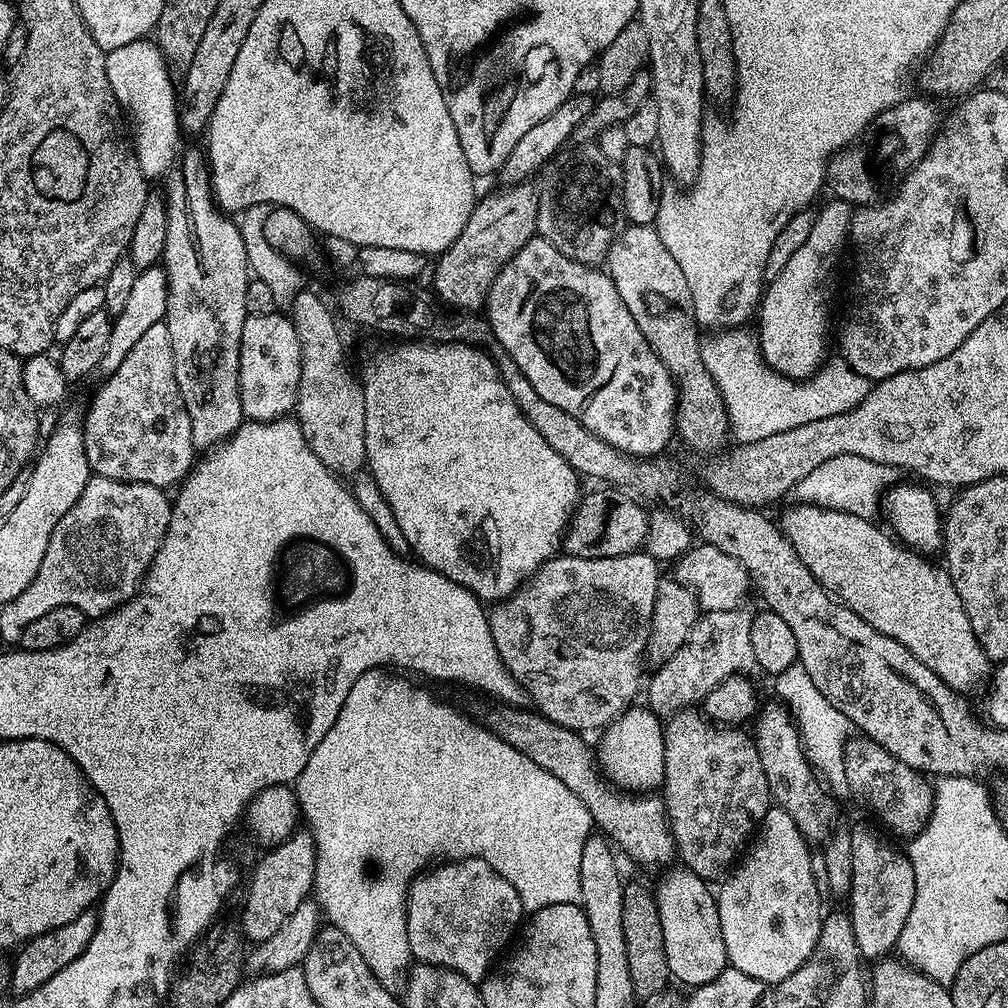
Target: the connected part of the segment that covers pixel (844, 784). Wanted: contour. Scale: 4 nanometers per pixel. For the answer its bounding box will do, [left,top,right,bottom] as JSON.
[773,662,854,797]

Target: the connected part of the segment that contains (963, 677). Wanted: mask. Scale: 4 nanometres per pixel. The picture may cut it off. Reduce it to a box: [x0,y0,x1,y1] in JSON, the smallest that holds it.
[778,502,994,694]

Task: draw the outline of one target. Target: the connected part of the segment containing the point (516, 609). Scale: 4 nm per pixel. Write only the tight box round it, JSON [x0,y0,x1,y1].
[488,551,662,734]

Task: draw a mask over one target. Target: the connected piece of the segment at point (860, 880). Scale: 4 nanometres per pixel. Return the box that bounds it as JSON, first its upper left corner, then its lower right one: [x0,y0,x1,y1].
[848,824,917,959]

